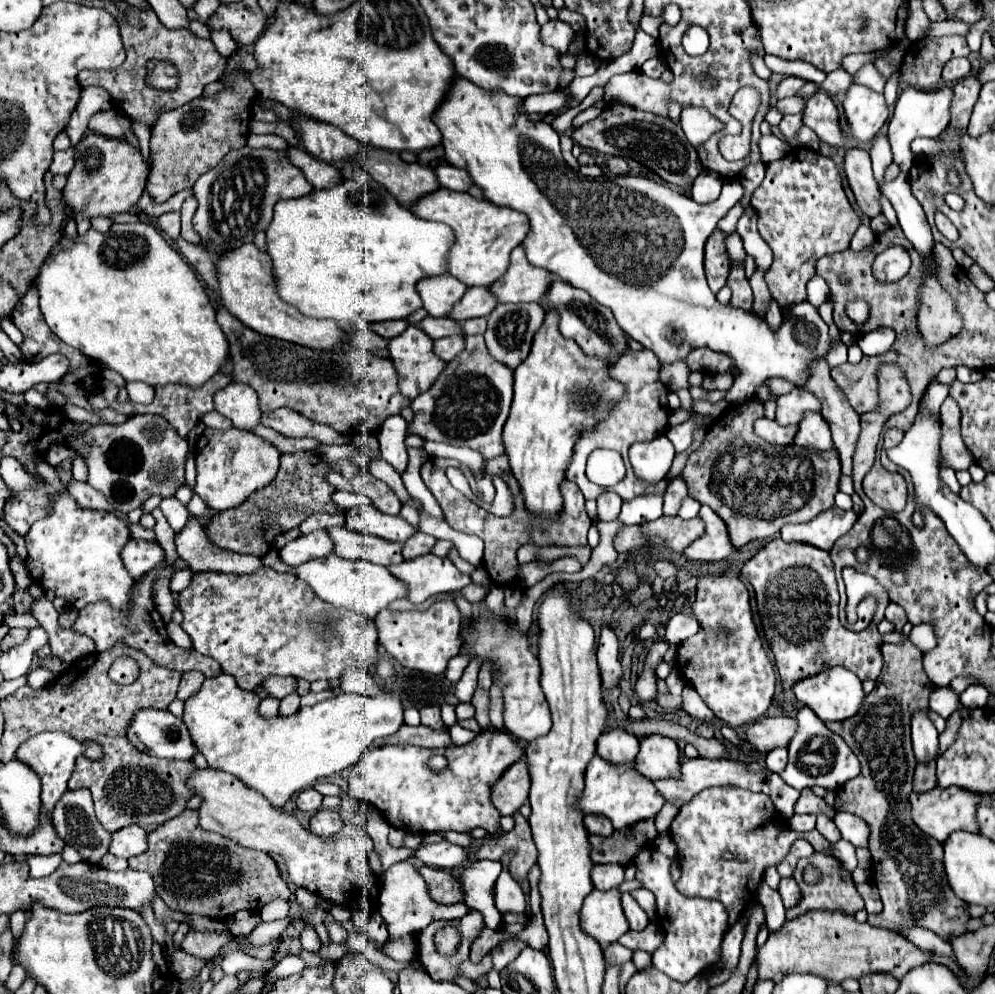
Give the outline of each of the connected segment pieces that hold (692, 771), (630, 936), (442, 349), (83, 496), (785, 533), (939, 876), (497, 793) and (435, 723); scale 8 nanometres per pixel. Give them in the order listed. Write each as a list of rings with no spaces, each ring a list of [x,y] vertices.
[[[695,758],[695,760],[685,760],[681,762],[681,776],[679,778],[665,778],[665,780],[655,780],[655,788],[661,792],[661,796],[665,800],[679,800],[689,802],[697,792],[701,792],[703,788],[711,788],[711,786],[739,786],[739,788],[747,788],[751,792],[767,792],[771,796],[771,800],[777,800],[773,794],[775,790],[783,790],[783,816],[789,820],[793,816],[793,804],[799,798],[799,790],[789,788],[785,782],[779,784],[779,776],[773,772],[765,772],[765,774],[749,774],[745,770],[745,764],[739,760],[707,760],[707,758]]]
[[[649,924],[641,932],[633,932],[633,930],[625,932],[617,942],[631,950],[647,950],[651,954],[663,944],[663,932],[659,930],[657,924]]]
[[[445,336],[445,338],[433,340],[433,342],[435,342],[433,352],[445,362],[453,360],[463,350],[463,336]]]
[[[71,478],[71,482],[67,484],[67,490],[69,490],[69,494],[73,496],[73,500],[75,500],[81,508],[97,508],[97,510],[101,510],[101,508],[103,508],[103,510],[111,510],[111,512],[115,512],[117,516],[123,516],[123,518],[127,520],[127,516],[125,516],[125,514],[121,514],[121,512],[113,510],[113,508],[109,506],[109,502],[105,500],[105,496],[103,496],[99,490],[91,488],[89,484],[79,482],[79,480]]]
[[[833,506],[831,510],[821,512],[811,522],[787,524],[785,528],[781,528],[781,538],[785,542],[807,542],[821,550],[829,550],[839,536],[847,534],[853,528],[855,520],[857,514],[853,510],[845,512]]]
[[[889,604],[885,618],[895,626],[901,644],[883,644],[881,676],[875,680],[875,690],[865,696],[857,716],[843,722],[829,722],[827,728],[839,734],[857,754],[863,774],[869,780],[867,826],[869,850],[873,860],[873,880],[879,888],[883,912],[871,914],[869,924],[899,930],[899,926],[925,926],[949,940],[953,934],[965,932],[967,904],[959,900],[949,888],[943,872],[943,846],[931,836],[923,834],[911,820],[909,794],[915,770],[915,756],[911,750],[911,718],[915,710],[929,708],[929,694],[935,690],[923,672],[923,652],[901,632],[907,622],[905,610],[899,604]]]
[[[519,760],[509,766],[491,788],[491,802],[497,806],[501,816],[511,816],[521,808],[529,796],[529,772],[527,762]]]
[[[425,706],[425,708],[421,708],[421,724],[431,726],[431,728],[445,728],[445,724],[441,720],[439,706]]]

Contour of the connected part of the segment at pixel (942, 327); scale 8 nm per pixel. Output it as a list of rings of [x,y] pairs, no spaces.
[[[927,278],[919,292],[919,332],[927,346],[937,346],[955,336],[961,328],[961,316],[955,310],[951,296],[937,284],[935,278]]]

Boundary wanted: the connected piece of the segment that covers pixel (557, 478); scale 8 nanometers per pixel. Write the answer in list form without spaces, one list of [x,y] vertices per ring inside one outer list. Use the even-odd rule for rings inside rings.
[[[547,312],[545,322],[533,338],[531,354],[515,370],[513,404],[503,428],[505,454],[511,474],[519,482],[525,508],[533,516],[545,516],[547,520],[555,520],[561,514],[561,482],[565,480],[569,458],[581,432],[605,420],[625,394],[625,386],[609,378],[611,362],[585,356],[573,340],[561,336],[557,322],[557,314]],[[585,390],[597,394],[593,406],[581,404]]]

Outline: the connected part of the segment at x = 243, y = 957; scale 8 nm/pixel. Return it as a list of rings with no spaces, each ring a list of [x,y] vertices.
[[[238,950],[225,954],[221,967],[225,974],[236,974],[242,970],[269,971],[276,964],[277,962],[274,959],[260,960]]]

